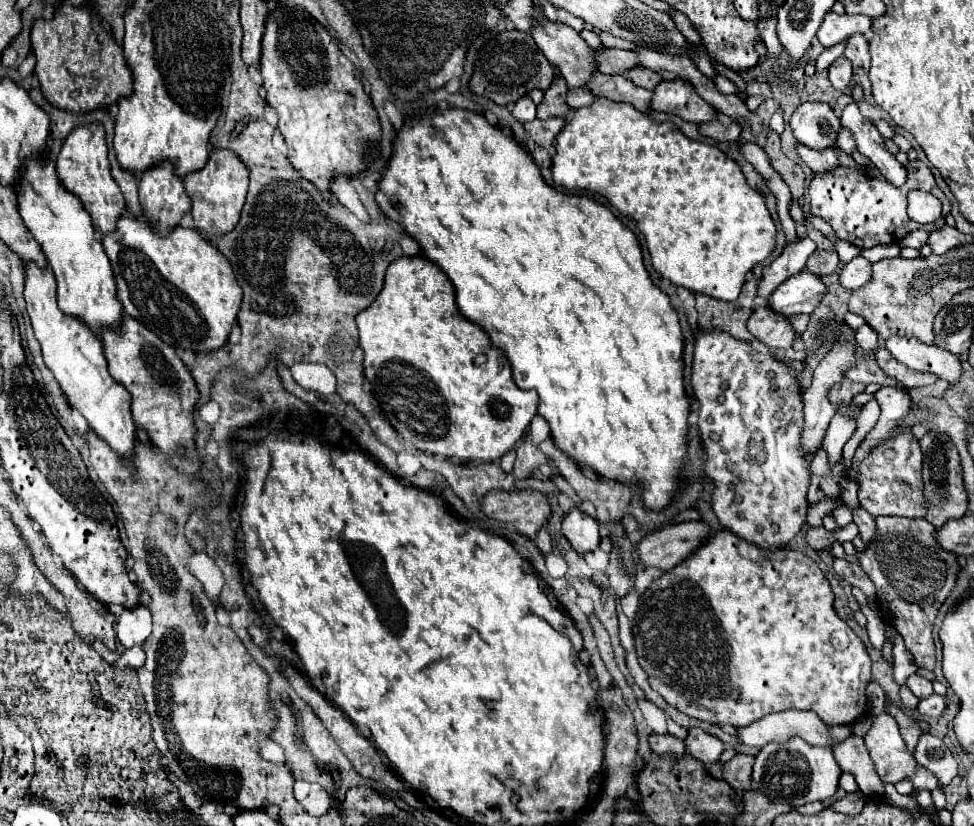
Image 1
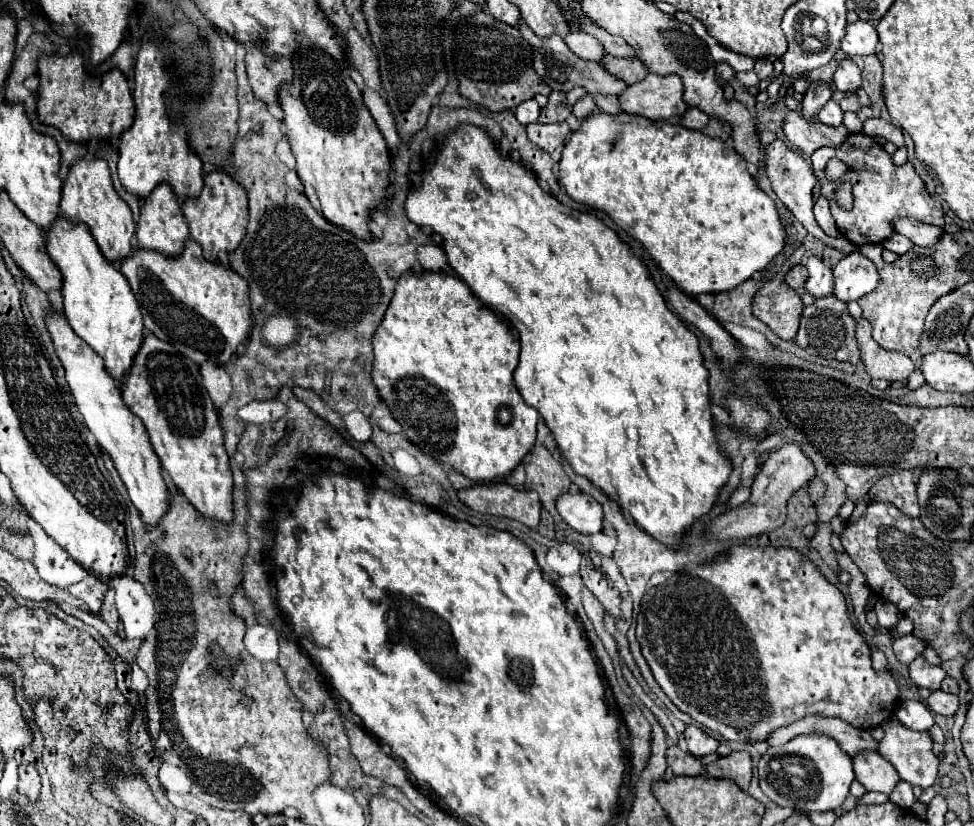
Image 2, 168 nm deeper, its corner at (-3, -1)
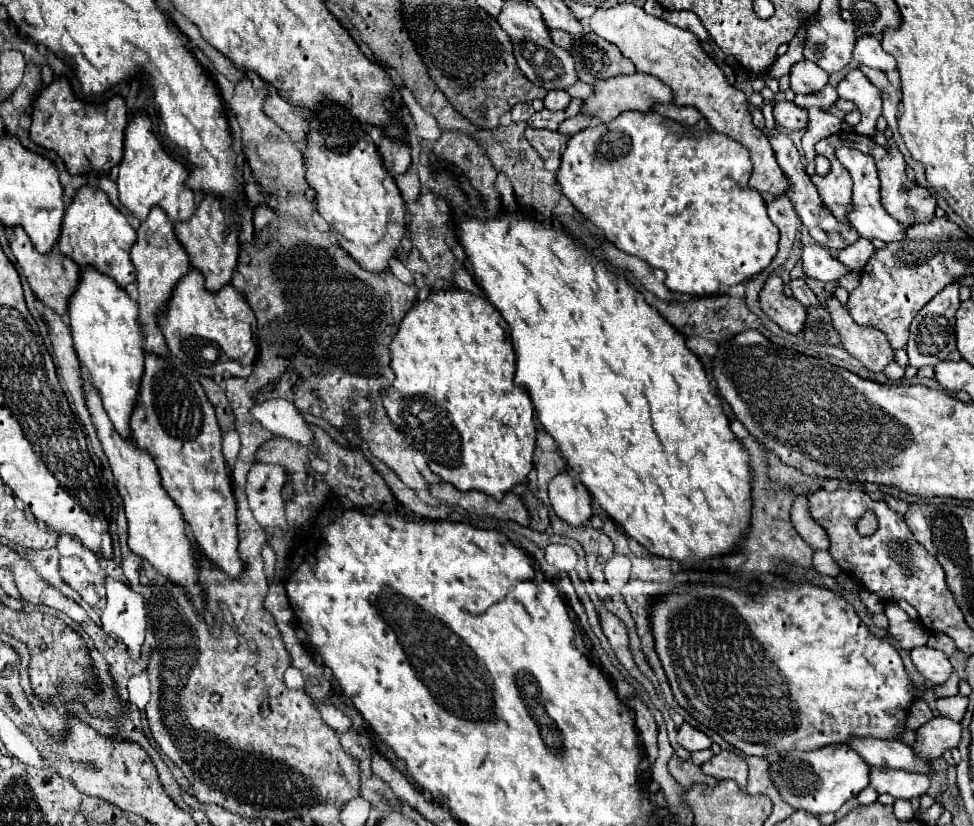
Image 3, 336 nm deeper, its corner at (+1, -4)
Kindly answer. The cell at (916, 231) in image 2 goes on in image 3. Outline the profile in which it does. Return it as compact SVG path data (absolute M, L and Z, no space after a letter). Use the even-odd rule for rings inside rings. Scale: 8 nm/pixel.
M841 147L837 151L837 159L841 161L841 165L851 173L853 177L853 213L851 213L851 223L857 229L857 233L869 241L873 239L881 239L885 243L895 243L905 239L907 235L907 227L903 227L897 219L893 219L879 201L879 177L877 177L877 167L873 163L873 159L861 151L849 149L849 147Z

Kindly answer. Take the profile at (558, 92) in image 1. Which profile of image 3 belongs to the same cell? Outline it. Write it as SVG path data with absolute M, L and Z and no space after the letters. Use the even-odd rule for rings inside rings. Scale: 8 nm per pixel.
M541 109L539 113L535 113L527 125L529 127L543 127L543 129L551 129L557 131L557 127L565 121L565 113L563 111L549 111L549 109Z

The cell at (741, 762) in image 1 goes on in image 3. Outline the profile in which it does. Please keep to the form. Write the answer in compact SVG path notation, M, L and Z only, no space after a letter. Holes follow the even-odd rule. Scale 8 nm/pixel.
M721 751L719 755L713 755L701 765L701 771L715 779L733 779L741 789L747 785L747 763L733 751Z

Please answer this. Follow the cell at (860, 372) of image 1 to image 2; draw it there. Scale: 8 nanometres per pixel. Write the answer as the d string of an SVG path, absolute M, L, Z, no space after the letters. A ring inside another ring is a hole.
M835 294L815 300L811 306L807 306L801 314L801 326L797 332L795 342L805 348L809 354L819 354L823 358L837 358L841 362L859 364L859 346L855 338L855 320L847 312L847 304L841 302Z

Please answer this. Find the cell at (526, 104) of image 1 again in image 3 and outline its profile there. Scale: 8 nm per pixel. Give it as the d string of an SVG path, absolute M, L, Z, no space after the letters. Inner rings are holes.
M519 103L519 105L515 105L515 107L511 109L513 121L517 121L517 123L527 121L527 119L529 119L533 113L535 113L535 109L531 107L531 103Z

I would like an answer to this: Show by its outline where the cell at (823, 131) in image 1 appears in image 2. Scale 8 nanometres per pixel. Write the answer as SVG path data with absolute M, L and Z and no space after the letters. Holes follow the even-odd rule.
M805 74L803 78L807 78L807 90L805 90L805 98L803 98L803 118L813 120L815 112L831 98L831 88L825 82L813 82L809 78L809 74Z

